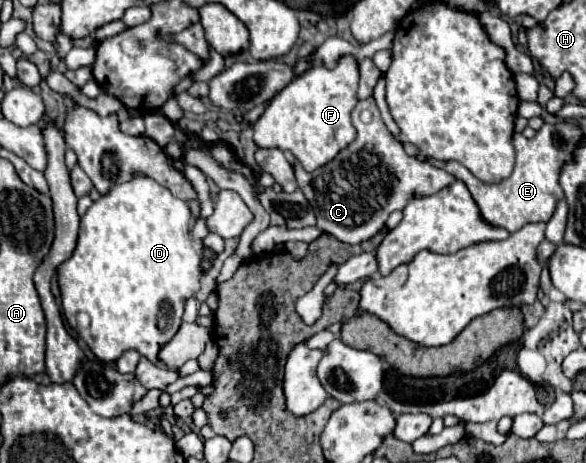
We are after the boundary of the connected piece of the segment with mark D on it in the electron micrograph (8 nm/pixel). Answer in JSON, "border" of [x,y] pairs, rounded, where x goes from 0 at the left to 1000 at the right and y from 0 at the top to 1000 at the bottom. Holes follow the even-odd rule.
{"border":[[[227,382],[217,395],[193,400],[183,421],[162,434],[138,469],[135,516],[125,551],[101,572],[101,620],[108,646],[108,676],[114,698],[152,745],[162,771],[176,784],[196,784],[206,762],[230,754],[268,793],[282,793],[271,758],[295,732],[309,706],[316,650],[329,641],[343,611],[343,546],[323,521],[326,456],[316,434],[292,421],[288,408],[254,382]],[[135,680],[152,685],[152,702],[135,702]]]}

